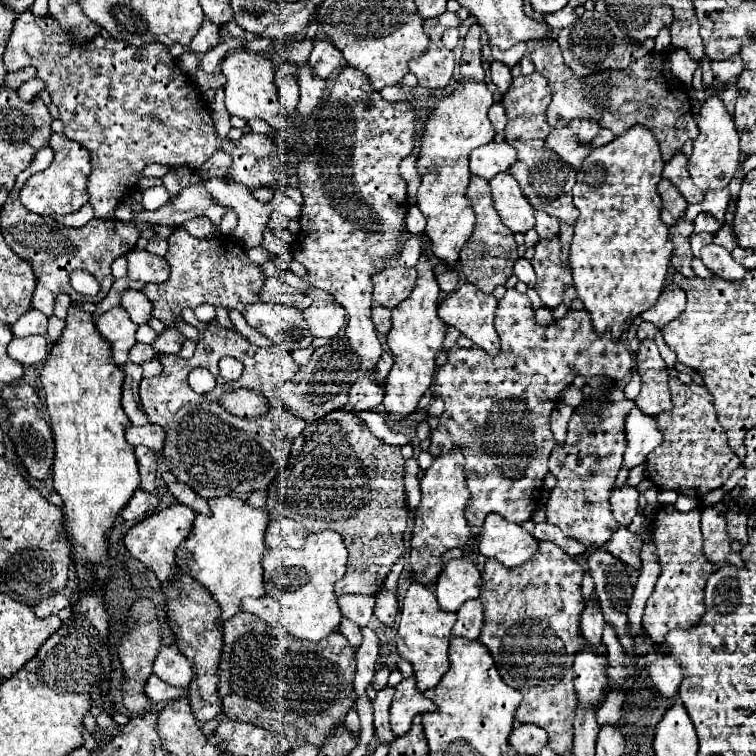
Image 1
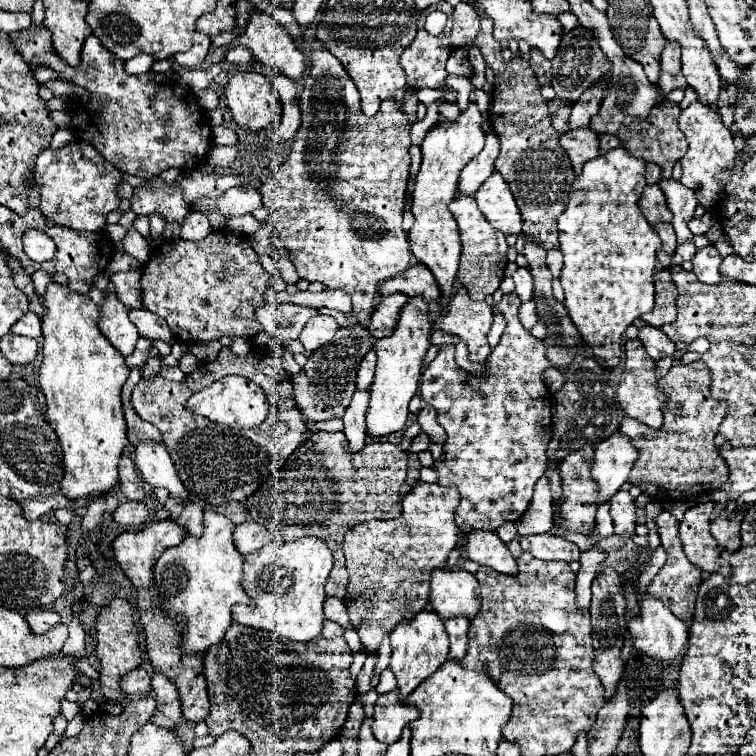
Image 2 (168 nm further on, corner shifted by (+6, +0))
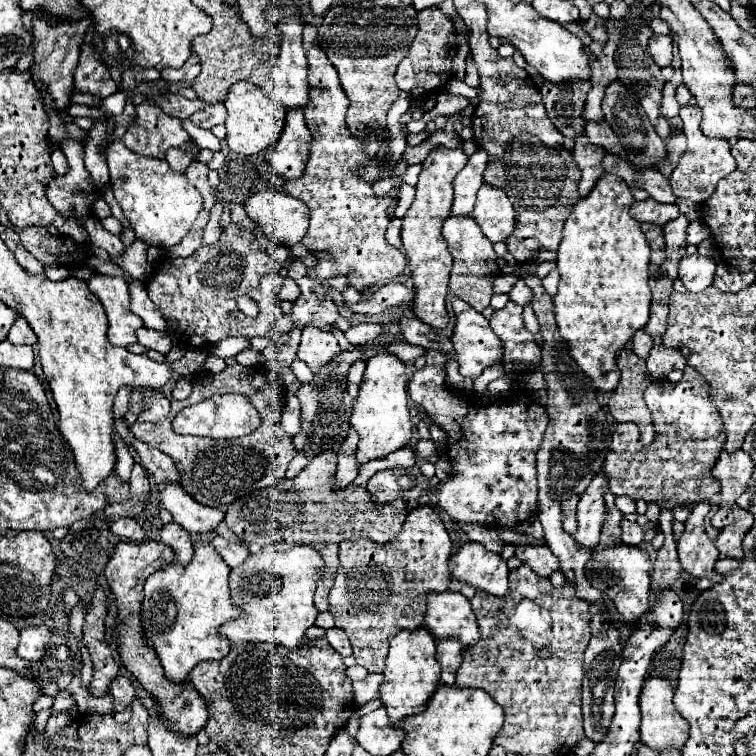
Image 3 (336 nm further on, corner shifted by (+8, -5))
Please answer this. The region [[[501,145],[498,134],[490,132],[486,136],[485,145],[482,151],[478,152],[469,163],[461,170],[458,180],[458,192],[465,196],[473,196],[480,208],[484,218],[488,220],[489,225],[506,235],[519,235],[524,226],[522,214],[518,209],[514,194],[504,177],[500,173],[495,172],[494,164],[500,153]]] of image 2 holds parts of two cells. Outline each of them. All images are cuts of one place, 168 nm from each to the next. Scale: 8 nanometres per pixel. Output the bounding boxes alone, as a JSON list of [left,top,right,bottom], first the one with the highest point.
[[458,132,500,196],[474,173,524,235]]

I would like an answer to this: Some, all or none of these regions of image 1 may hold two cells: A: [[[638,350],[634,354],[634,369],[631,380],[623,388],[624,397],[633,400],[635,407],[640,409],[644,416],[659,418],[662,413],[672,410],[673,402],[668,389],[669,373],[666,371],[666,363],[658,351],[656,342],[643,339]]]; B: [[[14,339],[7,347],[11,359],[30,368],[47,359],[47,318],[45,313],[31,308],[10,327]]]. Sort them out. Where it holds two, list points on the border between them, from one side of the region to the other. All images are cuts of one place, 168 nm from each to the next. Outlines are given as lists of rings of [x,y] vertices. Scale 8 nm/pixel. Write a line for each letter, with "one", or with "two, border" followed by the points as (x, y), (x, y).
A: two, border (634, 368), (641, 381), (641, 386), (634, 399)
B: two, border (44, 336), (36, 334), (14, 337)

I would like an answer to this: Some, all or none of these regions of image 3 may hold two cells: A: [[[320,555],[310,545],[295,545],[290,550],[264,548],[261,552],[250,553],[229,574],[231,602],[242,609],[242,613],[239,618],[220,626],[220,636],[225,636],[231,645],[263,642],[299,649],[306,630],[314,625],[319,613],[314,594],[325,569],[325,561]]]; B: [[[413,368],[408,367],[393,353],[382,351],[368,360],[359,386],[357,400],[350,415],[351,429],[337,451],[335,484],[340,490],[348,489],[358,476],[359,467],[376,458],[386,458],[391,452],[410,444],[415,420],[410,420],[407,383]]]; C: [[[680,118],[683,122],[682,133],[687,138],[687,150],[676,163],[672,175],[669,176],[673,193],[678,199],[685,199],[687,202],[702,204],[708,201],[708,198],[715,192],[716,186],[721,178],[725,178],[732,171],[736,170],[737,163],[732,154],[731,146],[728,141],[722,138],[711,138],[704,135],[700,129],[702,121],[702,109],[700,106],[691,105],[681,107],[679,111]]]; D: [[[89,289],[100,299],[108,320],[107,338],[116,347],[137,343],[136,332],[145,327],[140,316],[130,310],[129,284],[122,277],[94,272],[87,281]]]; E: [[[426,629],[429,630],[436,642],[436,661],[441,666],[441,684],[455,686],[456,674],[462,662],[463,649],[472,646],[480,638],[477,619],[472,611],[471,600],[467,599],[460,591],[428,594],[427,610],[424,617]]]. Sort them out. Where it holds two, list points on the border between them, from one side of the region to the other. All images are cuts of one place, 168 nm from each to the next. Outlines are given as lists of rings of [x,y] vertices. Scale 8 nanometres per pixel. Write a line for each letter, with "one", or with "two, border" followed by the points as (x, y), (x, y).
A: one
B: two, border (351, 429), (357, 434), (355, 459), (359, 466)
C: one
D: one
E: two, border (437, 641), (445, 637), (453, 637), (462, 649)

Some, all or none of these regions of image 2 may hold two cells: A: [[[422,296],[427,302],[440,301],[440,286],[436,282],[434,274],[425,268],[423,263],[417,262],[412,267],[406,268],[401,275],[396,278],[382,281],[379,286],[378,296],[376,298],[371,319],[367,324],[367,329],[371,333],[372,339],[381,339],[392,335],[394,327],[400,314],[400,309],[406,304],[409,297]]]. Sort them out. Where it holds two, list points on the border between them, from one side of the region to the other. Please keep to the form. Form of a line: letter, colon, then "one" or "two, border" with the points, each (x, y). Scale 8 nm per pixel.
A: two, border (378, 294), (399, 291), (409, 296)

